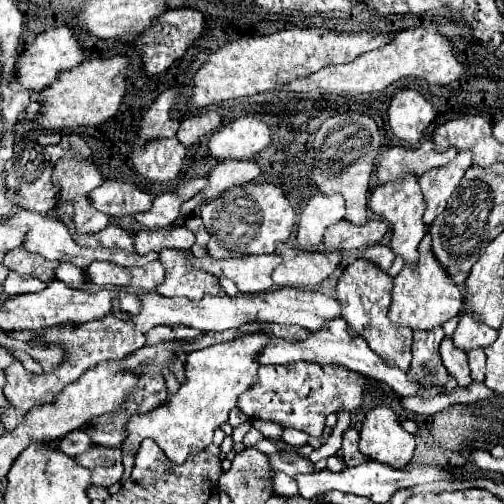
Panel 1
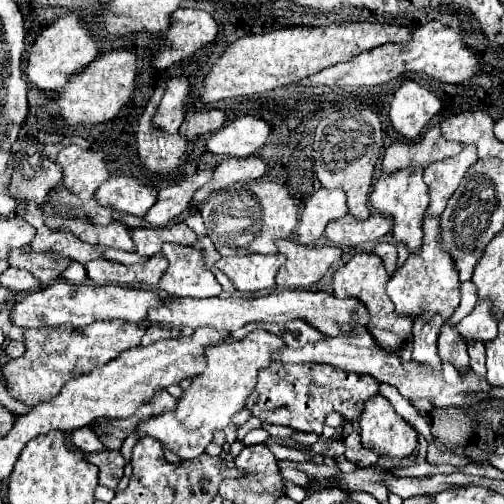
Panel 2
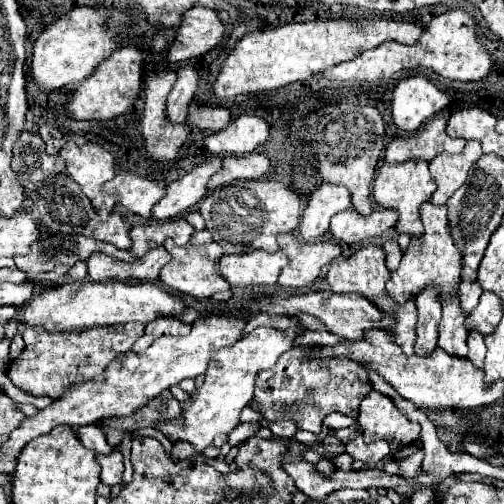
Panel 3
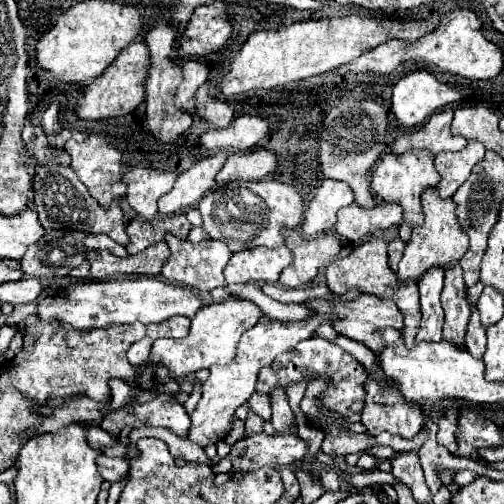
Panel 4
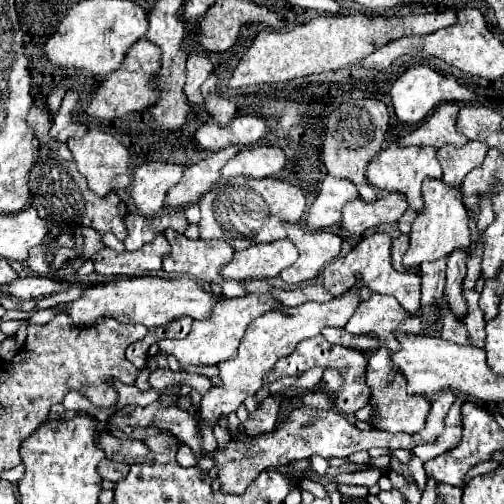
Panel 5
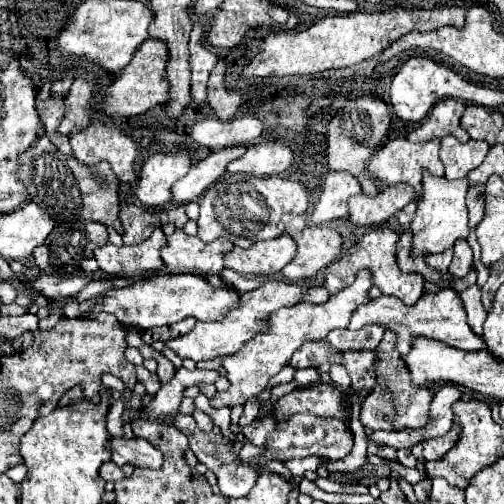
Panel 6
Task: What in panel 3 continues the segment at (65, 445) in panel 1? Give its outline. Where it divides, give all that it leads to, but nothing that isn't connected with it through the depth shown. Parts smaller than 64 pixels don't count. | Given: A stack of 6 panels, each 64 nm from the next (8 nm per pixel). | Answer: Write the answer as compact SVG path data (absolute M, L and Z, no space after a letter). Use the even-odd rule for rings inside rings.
M96 426L78 428L78 430L76 430L76 436L78 436L78 440L84 444L84 448L88 448L88 450L94 450L94 452L100 452L100 454L114 452L114 448L106 442L104 432L100 432Z

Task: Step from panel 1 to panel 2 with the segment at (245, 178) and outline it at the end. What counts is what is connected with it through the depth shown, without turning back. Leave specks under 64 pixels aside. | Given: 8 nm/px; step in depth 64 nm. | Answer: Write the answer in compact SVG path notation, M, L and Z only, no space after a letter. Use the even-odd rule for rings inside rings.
M250 156L248 160L226 158L216 166L214 178L210 182L210 190L214 192L214 190L222 190L226 186L232 186L236 182L256 180L256 178L264 176L264 172L266 172L266 164L256 156Z

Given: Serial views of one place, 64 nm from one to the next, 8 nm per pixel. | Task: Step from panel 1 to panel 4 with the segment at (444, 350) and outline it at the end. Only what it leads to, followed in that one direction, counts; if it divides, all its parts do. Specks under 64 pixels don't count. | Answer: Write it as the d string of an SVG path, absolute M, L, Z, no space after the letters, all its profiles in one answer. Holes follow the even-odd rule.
M460 264L450 268L446 274L444 290L442 290L442 310L444 310L442 340L458 348L464 348L466 324L470 320L470 306L464 294L464 280L460 272Z

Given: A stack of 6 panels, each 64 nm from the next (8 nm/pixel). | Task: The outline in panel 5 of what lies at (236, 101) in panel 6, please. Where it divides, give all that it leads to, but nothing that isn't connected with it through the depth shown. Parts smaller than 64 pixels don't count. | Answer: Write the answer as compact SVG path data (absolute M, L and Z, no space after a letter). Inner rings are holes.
M210 74L208 80L200 88L202 96L204 96L204 108L220 126L226 126L234 118L236 106L234 106L234 102L222 98L216 92L216 86L218 86L218 78L216 78L216 74Z

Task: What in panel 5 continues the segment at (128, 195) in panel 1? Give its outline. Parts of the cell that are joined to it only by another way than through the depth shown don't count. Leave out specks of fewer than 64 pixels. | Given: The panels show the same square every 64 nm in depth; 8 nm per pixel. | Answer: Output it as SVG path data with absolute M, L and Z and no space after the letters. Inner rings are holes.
M146 162L132 172L132 198L142 216L156 216L164 204L166 192L180 182L184 166Z

